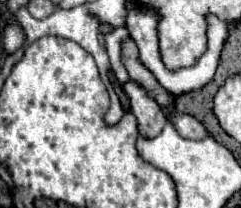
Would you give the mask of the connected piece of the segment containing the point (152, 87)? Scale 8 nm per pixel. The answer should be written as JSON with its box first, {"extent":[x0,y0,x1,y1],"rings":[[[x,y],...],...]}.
{"extent":[120,39,170,105],"rings":[[[124,39],[120,43],[120,49],[122,49],[122,63],[128,71],[128,75],[132,79],[136,79],[160,105],[168,105],[170,99],[166,97],[166,91],[156,83],[154,75],[150,75],[150,71],[146,71],[146,67],[142,67],[142,61],[138,59],[138,47],[134,43],[134,39]]]}

